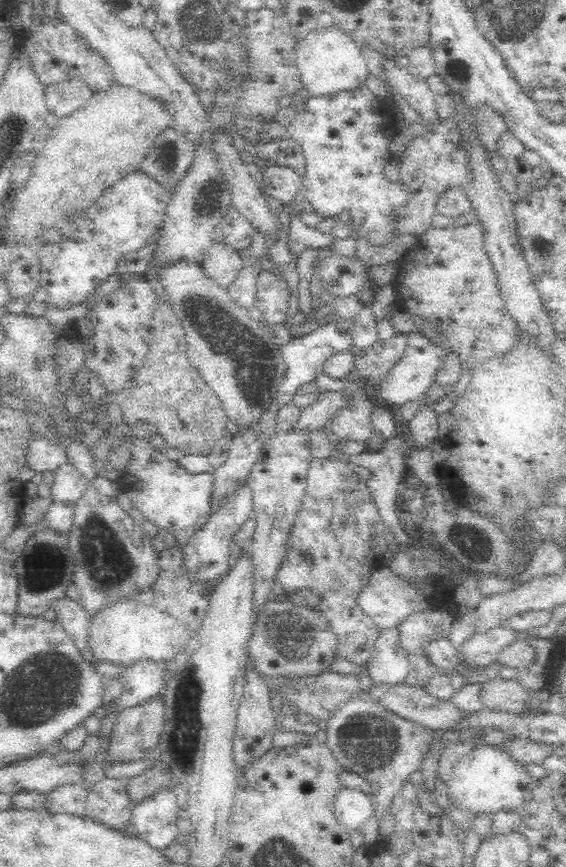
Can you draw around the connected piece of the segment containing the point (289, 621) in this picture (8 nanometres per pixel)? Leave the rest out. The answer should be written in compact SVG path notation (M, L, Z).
M280 593L259 614L248 649L254 656L256 669L269 679L318 676L322 671L330 671L333 660L338 658L336 634L329 629L321 612L306 608L304 603L290 604Z

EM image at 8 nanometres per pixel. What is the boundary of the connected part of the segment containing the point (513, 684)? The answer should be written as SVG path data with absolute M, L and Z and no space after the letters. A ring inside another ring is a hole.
M503 673L479 679L478 699L487 709L519 714L527 697L528 691L514 679L506 679Z

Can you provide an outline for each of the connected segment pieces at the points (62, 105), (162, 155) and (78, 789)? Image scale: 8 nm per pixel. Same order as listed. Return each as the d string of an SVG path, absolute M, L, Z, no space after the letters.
M66 74L62 80L52 80L44 86L45 103L57 118L72 114L92 98L92 88L78 74Z
M170 126L156 134L145 156L140 170L160 184L168 198L178 190L182 180L188 176L189 168L195 163L192 143L186 141L184 136Z
M84 784L60 785L44 794L44 808L50 814L85 814L86 788Z

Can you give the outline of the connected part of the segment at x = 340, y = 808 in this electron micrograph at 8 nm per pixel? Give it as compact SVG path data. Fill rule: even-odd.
M346 788L338 791L334 803L336 818L343 822L353 834L358 834L366 819L373 814L373 798L359 788Z

